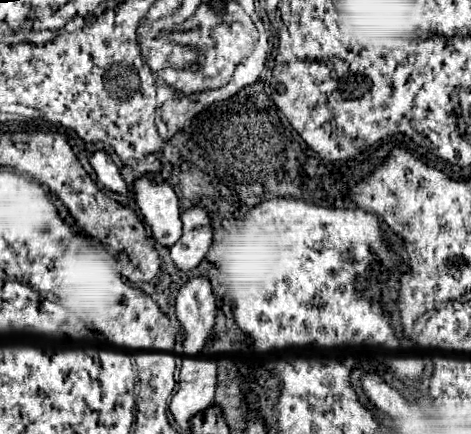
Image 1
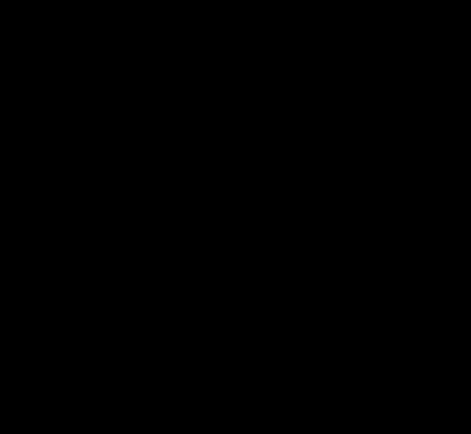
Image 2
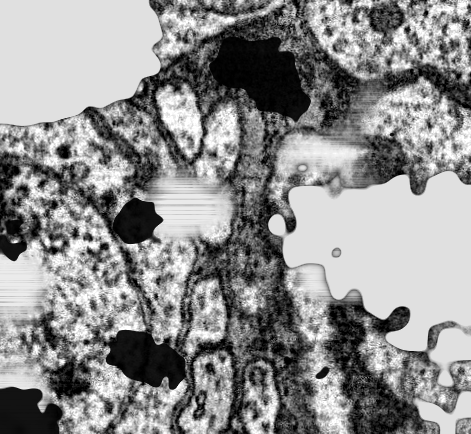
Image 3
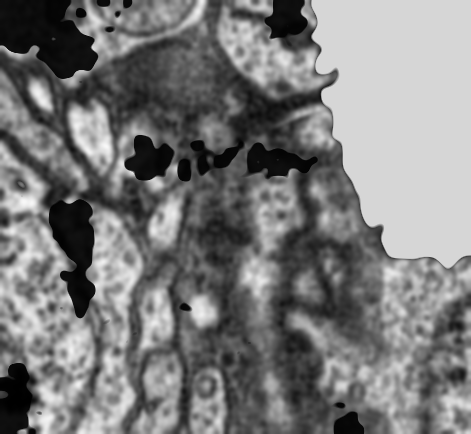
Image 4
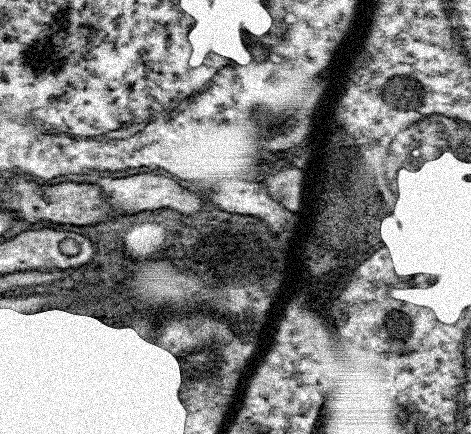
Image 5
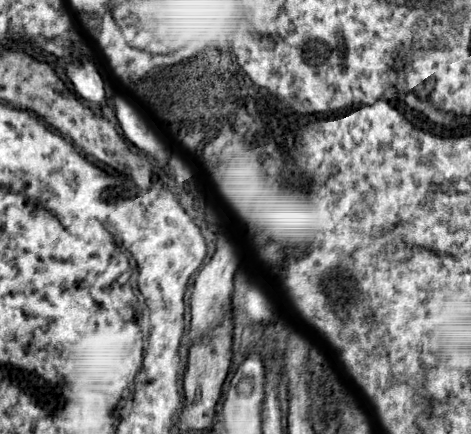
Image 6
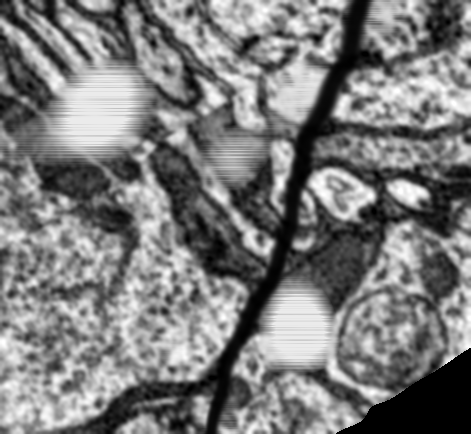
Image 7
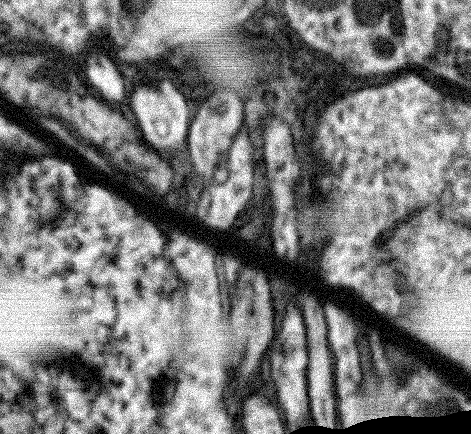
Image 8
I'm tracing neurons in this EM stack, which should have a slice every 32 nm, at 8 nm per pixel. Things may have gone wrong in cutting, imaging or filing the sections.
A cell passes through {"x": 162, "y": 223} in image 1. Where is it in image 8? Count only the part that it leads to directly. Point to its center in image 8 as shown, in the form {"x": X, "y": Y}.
{"x": 163, "y": 113}

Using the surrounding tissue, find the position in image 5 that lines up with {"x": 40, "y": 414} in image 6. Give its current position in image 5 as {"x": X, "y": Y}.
{"x": 24, "y": 45}

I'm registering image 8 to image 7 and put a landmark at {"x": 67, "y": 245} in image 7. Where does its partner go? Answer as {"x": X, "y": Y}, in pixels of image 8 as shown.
{"x": 439, "y": 261}

